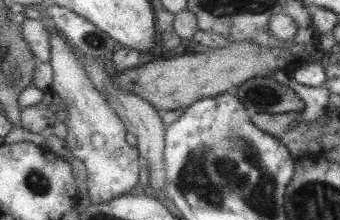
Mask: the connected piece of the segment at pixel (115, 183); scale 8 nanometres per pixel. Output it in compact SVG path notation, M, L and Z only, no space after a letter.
M47 23L50 34L49 63L53 69L51 88L58 93L66 105L66 125L68 135L65 137L71 156L80 159L87 171L88 195L92 204L110 201L130 189L138 189L138 173L142 159L138 149L126 141L128 130L121 117L110 107L104 94L92 83L84 65L78 60L77 52L65 37Z

